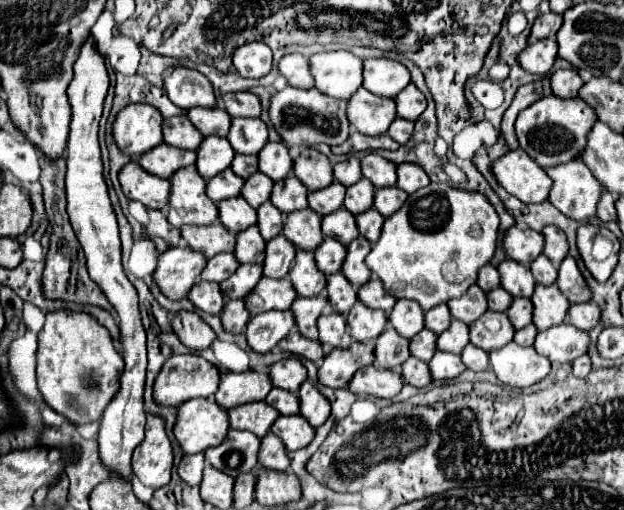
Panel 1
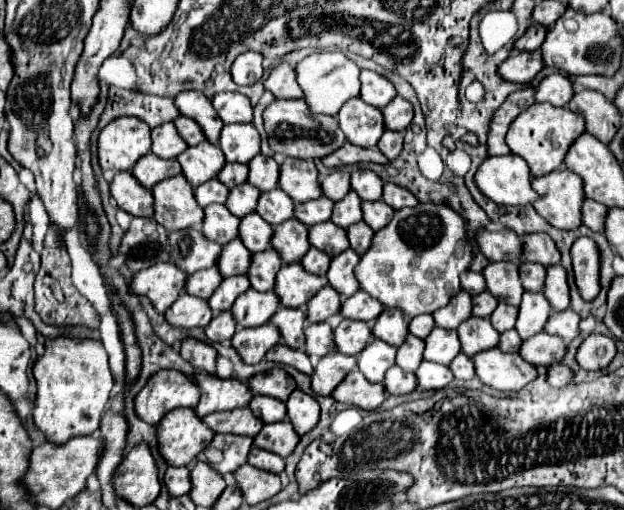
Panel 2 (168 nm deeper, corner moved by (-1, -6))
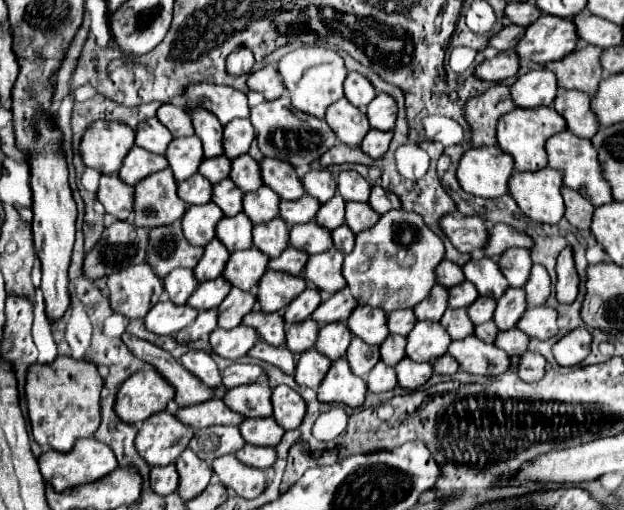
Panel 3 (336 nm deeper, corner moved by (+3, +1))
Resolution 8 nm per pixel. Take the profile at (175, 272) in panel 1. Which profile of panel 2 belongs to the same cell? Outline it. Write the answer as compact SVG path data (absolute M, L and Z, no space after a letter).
M174 262L154 264L132 278L132 292L140 296L148 296L154 308L164 314L178 298L178 294L186 288L188 274L182 274Z

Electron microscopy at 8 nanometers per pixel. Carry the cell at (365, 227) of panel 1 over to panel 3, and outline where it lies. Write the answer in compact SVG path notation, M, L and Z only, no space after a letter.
M344 225L332 231L332 239L334 239L334 247L338 251L342 251L344 255L354 249L354 233L348 227L344 227Z

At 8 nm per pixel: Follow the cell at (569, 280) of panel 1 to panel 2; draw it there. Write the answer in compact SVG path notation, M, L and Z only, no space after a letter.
M556 264L548 268L544 296L550 300L554 310L568 310L570 308L570 286L568 286L568 272L564 266Z

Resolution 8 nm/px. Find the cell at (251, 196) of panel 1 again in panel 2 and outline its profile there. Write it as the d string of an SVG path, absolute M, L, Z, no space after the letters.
M248 182L236 186L230 190L226 208L236 214L238 218L244 218L246 214L252 214L258 206L258 198L260 198L260 190L254 190L254 186L250 186Z

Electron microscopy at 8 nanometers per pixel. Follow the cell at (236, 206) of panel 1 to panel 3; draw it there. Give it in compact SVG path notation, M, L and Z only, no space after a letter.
M214 203L188 207L182 217L182 231L186 241L194 247L204 247L214 239L214 229L220 219L222 211Z

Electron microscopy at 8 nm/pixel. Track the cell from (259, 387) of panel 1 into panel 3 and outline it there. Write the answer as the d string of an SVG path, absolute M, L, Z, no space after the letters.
M124 333L122 341L126 343L126 347L130 347L132 355L136 355L138 359L144 359L144 363L148 363L152 369L156 369L174 387L174 393L176 393L174 401L178 407L196 405L196 403L202 403L208 397L216 395L214 391L204 387L194 375L190 375L168 351L164 351L144 339L138 339L130 333Z

